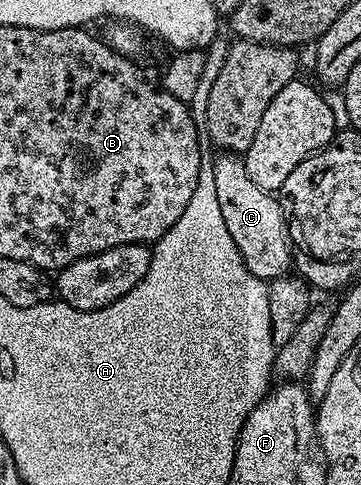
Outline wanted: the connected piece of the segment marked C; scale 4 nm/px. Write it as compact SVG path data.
M221 153L218 156L217 160L212 160L211 166L215 173L219 210L223 213L223 221L227 221L227 233L231 233L231 241L235 241L247 269L266 281L278 279L280 275L290 274L293 263L293 245L289 242L289 224L285 222L280 198L274 192L259 189L259 185L255 185L255 181L251 181L245 168L244 158L233 153Z

